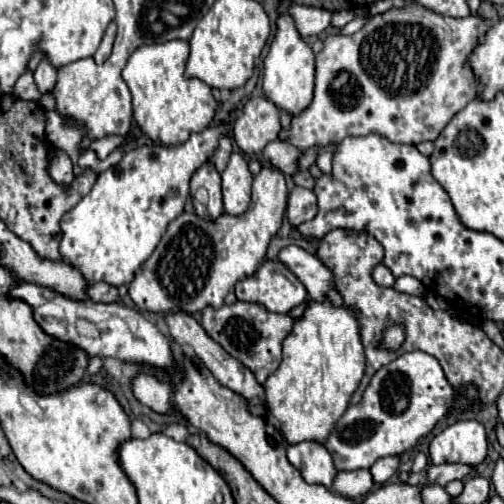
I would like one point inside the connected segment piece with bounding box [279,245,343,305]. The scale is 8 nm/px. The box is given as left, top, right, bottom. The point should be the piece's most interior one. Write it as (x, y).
(318, 281)

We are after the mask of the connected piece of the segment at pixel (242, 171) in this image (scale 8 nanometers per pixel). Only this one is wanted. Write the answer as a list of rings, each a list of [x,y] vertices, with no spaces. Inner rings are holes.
[[[233,153],[221,177],[223,177],[225,213],[243,215],[251,201],[251,183],[253,183],[253,175],[247,167],[245,157],[241,153]]]

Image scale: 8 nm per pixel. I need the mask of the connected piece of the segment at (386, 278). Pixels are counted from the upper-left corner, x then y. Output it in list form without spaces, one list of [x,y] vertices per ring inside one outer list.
[[[377,265],[377,267],[373,269],[373,279],[375,279],[375,283],[381,285],[381,287],[393,287],[393,283],[395,283],[393,273],[391,273],[385,265]]]

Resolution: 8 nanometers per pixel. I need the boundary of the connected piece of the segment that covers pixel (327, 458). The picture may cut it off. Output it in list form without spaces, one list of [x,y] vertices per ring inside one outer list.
[[[303,441],[297,445],[285,445],[287,459],[293,467],[297,467],[307,483],[321,483],[325,487],[331,487],[333,477],[337,475],[337,469],[333,465],[333,459],[329,451],[315,441]]]

